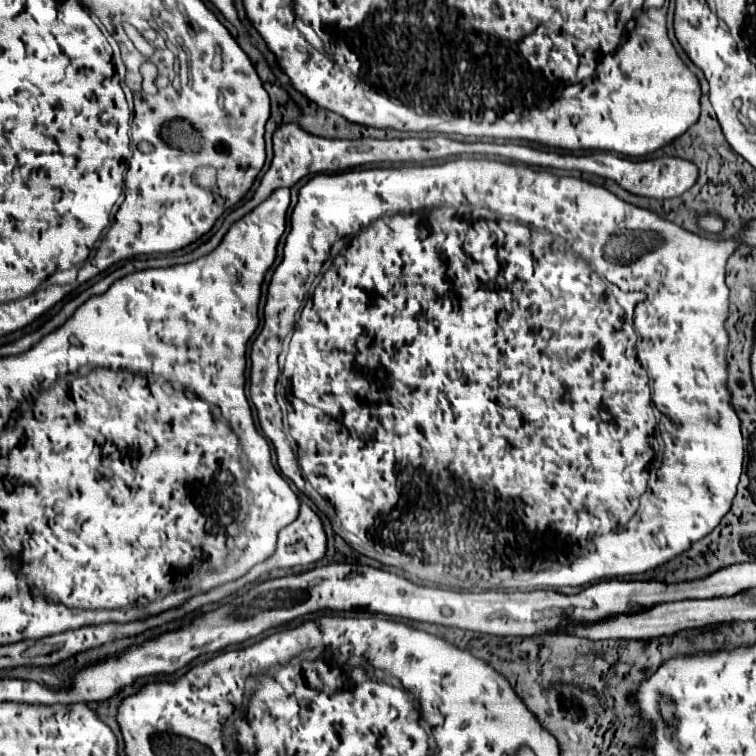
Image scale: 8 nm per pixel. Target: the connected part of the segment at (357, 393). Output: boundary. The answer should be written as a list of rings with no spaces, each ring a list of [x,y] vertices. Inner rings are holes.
[[[458,157],[441,163],[423,165],[383,161],[383,163],[367,163],[367,165],[359,165],[359,167],[345,169],[343,172],[319,173],[319,175],[311,178],[307,185],[301,187],[299,201],[297,201],[297,205],[295,205],[295,209],[291,213],[291,231],[287,235],[283,261],[277,267],[277,273],[273,273],[273,279],[269,283],[269,295],[267,295],[267,305],[265,305],[265,325],[263,325],[261,333],[257,335],[257,339],[253,341],[253,351],[251,351],[251,401],[253,401],[255,409],[257,409],[257,417],[259,417],[263,433],[273,441],[281,473],[287,479],[291,479],[295,483],[295,487],[309,497],[317,509],[329,518],[333,523],[335,533],[339,533],[361,555],[377,559],[379,563],[383,563],[387,567],[403,569],[405,573],[409,573],[409,575],[413,575],[413,577],[417,577],[421,581],[431,581],[431,583],[439,583],[443,587],[455,587],[455,589],[471,589],[471,587],[477,587],[477,589],[493,589],[493,587],[511,589],[511,585],[501,585],[507,579],[517,579],[517,581],[525,583],[521,587],[565,587],[565,585],[575,587],[575,585],[585,585],[585,583],[599,581],[603,577],[637,575],[637,573],[645,573],[649,569],[655,569],[655,567],[667,563],[669,559],[673,559],[679,553],[687,551],[695,541],[699,541],[707,533],[711,533],[719,525],[723,515],[731,509],[731,501],[735,497],[735,489],[737,489],[737,483],[739,483],[739,477],[741,477],[743,453],[745,453],[743,437],[741,437],[741,421],[739,421],[737,413],[733,411],[733,407],[729,405],[727,359],[725,359],[727,345],[729,345],[729,333],[725,329],[725,321],[729,317],[729,291],[725,287],[725,261],[729,257],[729,251],[733,251],[733,243],[737,243],[737,239],[735,241],[717,241],[717,239],[709,239],[709,237],[703,237],[703,235],[693,235],[693,233],[681,229],[679,225],[661,219],[657,213],[653,213],[649,209],[641,209],[641,207],[635,207],[631,203],[621,201],[617,195],[613,195],[611,191],[607,191],[601,185],[593,185],[589,181],[573,176],[557,177],[557,175],[549,171],[531,169],[531,167],[521,164],[520,161],[503,159],[503,157],[496,159]],[[501,219],[513,219],[513,223],[525,223],[525,227],[537,227],[537,231],[531,229],[531,233],[527,237],[525,237],[525,231],[505,231],[505,227],[501,227]],[[543,231],[549,231],[551,235],[543,233]],[[341,237],[345,237],[343,249],[331,261],[327,261],[333,243],[337,239],[341,239]],[[611,237],[619,239],[619,251],[603,251],[607,241],[611,241]],[[321,263],[325,265],[321,281],[317,283],[317,287],[311,287],[313,279],[317,277],[317,271],[321,273]],[[605,279],[609,283],[617,285],[623,291],[643,291],[647,295],[645,301],[637,303],[633,319],[627,317],[625,309],[619,305],[619,301],[617,301],[617,297],[613,293],[615,287],[607,285]],[[299,307],[301,307],[301,315],[299,315],[297,325],[293,325],[295,323],[295,313],[299,311]],[[289,329],[293,329],[293,337],[291,337],[291,343],[289,343],[289,355],[287,355],[287,361],[285,361],[285,369],[283,369],[283,372],[280,370],[279,375],[278,358],[281,354],[281,343],[283,343],[285,335],[289,333]],[[278,389],[283,390],[282,396],[278,395]],[[655,403],[657,403],[657,411],[661,411],[659,425],[657,425],[657,419],[653,415],[653,405]]]

